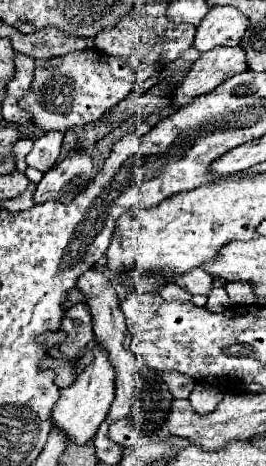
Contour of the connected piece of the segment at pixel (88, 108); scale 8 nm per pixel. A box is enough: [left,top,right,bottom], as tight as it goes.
[19,49,133,131]

